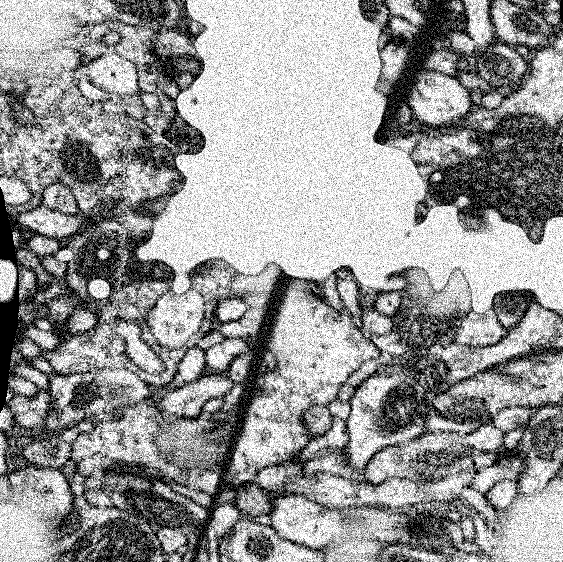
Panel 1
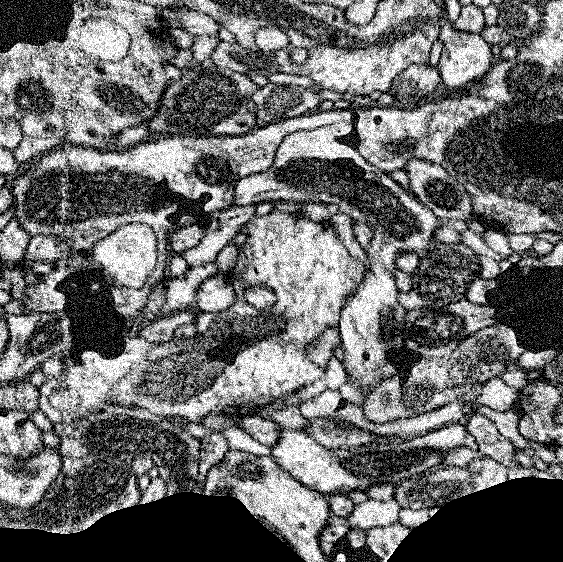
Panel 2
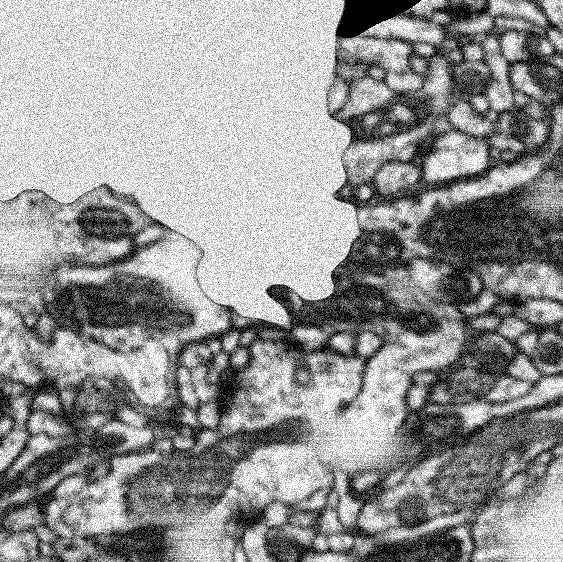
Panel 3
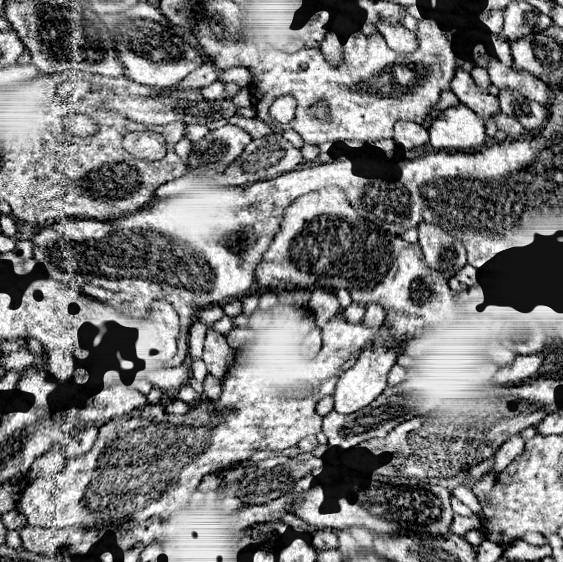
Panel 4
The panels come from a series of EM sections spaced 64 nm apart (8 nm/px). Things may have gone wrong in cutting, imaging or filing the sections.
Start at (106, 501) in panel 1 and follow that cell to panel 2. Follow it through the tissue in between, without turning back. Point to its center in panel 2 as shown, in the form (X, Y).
(71, 447)

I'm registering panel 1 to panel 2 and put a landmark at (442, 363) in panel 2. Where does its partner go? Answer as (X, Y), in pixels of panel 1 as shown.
(453, 440)

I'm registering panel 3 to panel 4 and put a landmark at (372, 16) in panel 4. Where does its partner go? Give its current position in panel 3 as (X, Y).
(372, 56)

